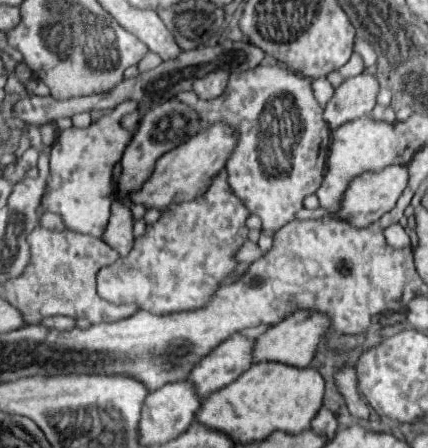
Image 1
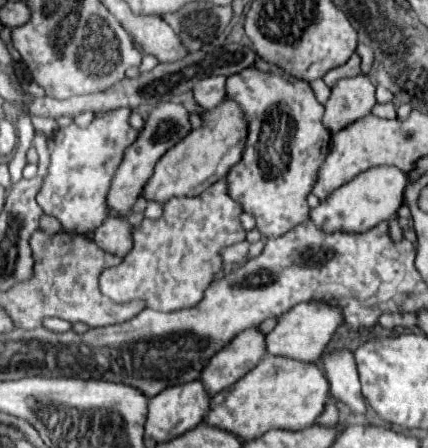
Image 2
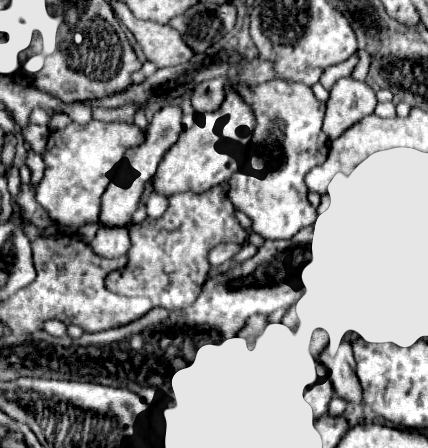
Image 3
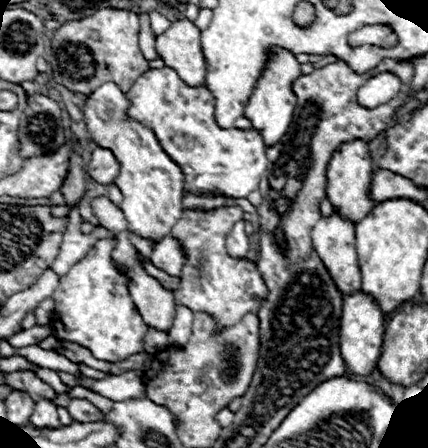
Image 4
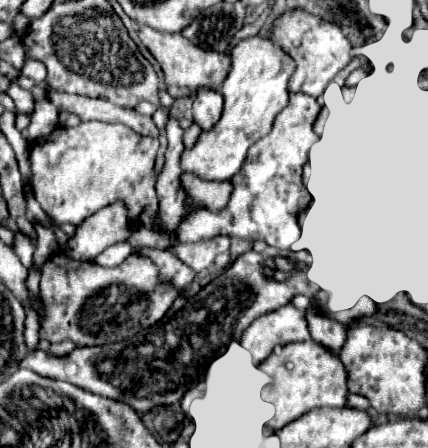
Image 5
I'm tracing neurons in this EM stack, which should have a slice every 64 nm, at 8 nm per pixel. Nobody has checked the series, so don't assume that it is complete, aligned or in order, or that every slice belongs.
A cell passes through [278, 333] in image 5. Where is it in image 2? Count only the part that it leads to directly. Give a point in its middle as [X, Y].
[239, 358]

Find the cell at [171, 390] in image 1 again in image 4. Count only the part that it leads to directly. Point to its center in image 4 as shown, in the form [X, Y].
[362, 329]

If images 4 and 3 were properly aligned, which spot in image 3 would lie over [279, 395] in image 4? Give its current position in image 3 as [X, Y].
[100, 367]

